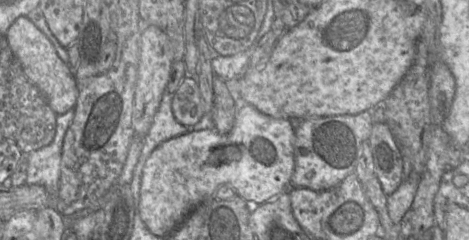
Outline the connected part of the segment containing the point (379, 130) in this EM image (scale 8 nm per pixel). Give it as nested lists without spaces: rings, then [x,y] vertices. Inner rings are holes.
[[[373,123],[368,143],[373,156],[374,174],[384,194],[389,196],[403,180],[401,151],[386,123]]]

